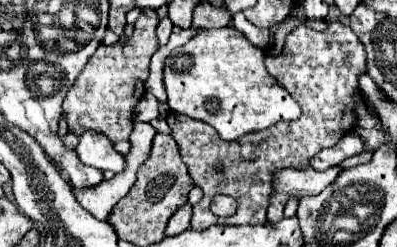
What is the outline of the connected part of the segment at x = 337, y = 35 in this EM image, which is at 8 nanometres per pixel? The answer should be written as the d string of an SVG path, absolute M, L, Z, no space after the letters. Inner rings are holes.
M330 23L326 31L314 31L306 25L294 29L286 37L282 55L266 57L268 73L302 105L302 117L298 121L278 123L270 129L250 133L238 141L222 141L210 125L182 117L180 113L168 113L166 121L172 129L172 137L180 147L180 155L188 173L204 191L200 203L194 205L192 229L202 231L216 223L222 225L264 225L268 199L272 193L272 175L284 167L310 167L310 157L324 147L334 147L346 133L356 127L352 95L358 91L358 75L366 73L366 51L354 31L340 23ZM222 163L222 171L214 165ZM224 193L238 201L238 213L232 217L216 217L210 213L214 195Z

